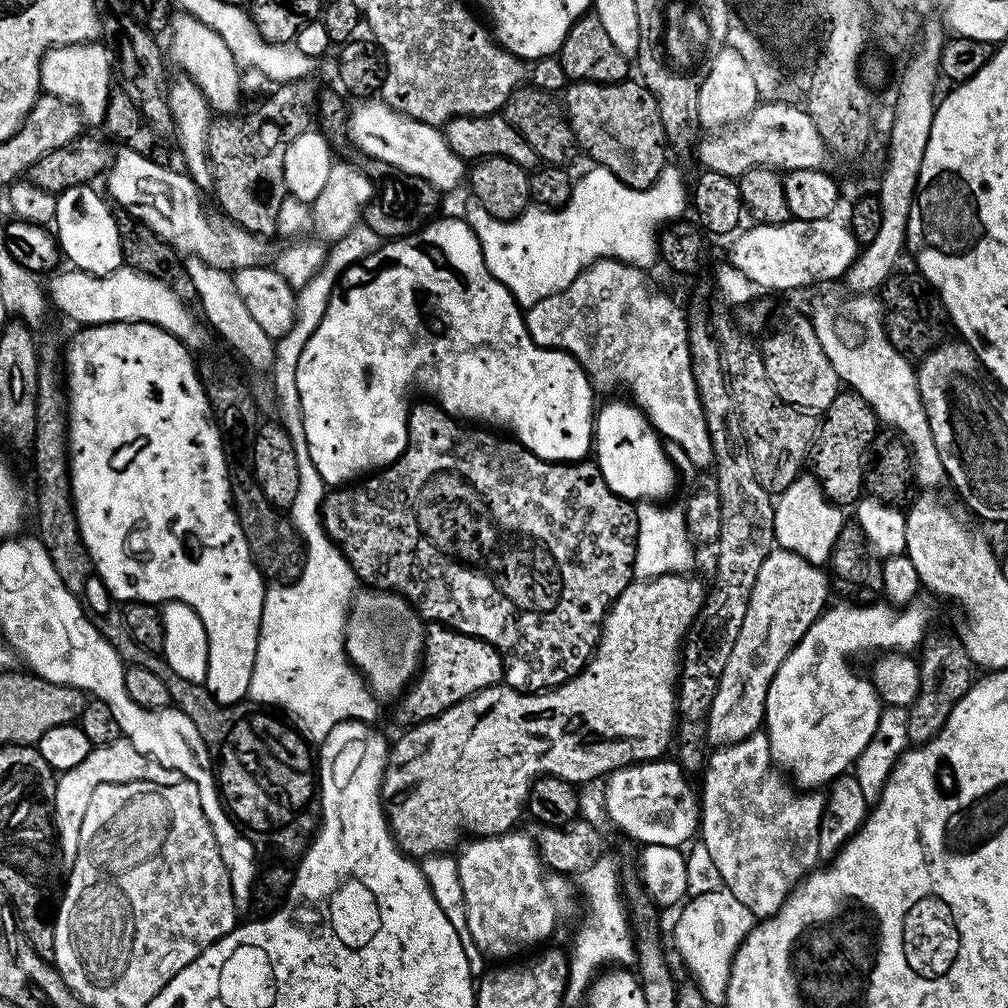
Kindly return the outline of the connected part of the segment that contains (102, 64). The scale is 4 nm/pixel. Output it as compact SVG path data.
M100 42L58 44L44 53L40 63L40 86L45 93L70 102L80 111L85 125L103 125L112 84L112 56Z

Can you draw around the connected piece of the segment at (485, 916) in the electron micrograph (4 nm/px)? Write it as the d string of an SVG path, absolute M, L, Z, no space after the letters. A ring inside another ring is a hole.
M513 830L503 832L500 836L469 839L469 844L464 849L459 849L455 857L457 876L461 880L462 892L465 896L465 911L472 942L485 957L512 956L539 940L544 940L556 928L560 916L568 912L568 888L563 884L563 879L554 878L547 884L544 881L546 865L541 860L540 853L533 837L528 832Z

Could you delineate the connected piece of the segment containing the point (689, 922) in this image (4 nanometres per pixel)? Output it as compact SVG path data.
M725 889L710 890L698 895L694 900L689 899L683 905L683 912L674 928L674 942L687 971L695 976L696 984L709 1005L723 1005L724 996L728 992L729 975L732 972L733 958L740 944L752 932L756 925L756 917L748 907L742 906L732 894Z

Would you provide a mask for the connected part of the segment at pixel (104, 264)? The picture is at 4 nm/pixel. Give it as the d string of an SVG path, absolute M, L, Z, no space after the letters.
M79 184L56 196L54 213L54 236L58 247L73 269L89 272L95 276L105 276L121 267L124 251L120 249L118 226L113 209L108 209L109 201L95 192L92 184Z

